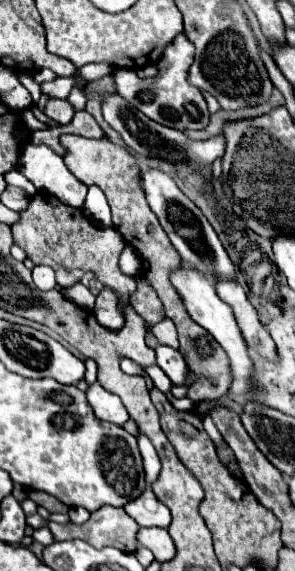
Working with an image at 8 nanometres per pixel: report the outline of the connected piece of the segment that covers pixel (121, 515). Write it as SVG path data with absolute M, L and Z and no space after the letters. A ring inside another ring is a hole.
M103 506L95 514L91 514L91 518L81 526L77 526L77 524L61 526L61 524L53 522L53 526L49 524L49 528L53 530L55 540L81 538L95 548L115 546L123 552L137 550L135 534L137 534L139 526L135 524L135 520L131 520L131 516L127 516L127 512L123 508Z

